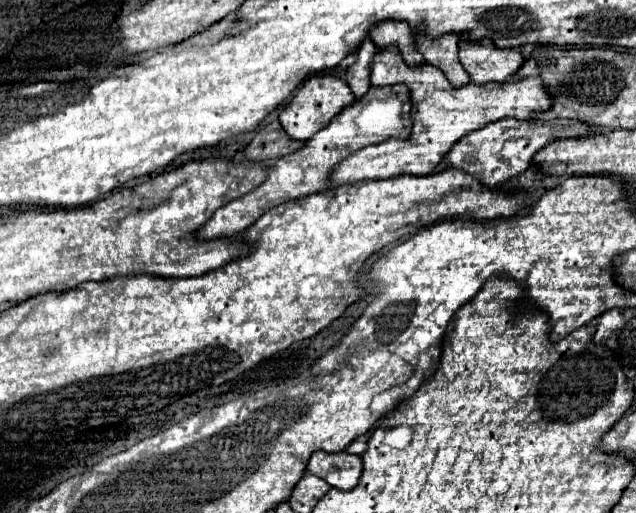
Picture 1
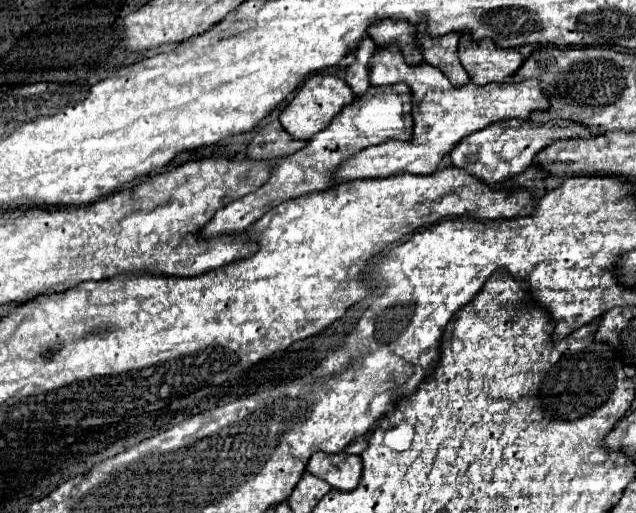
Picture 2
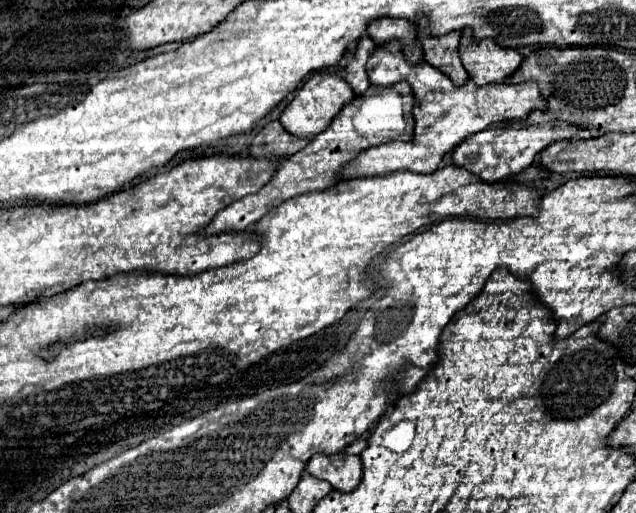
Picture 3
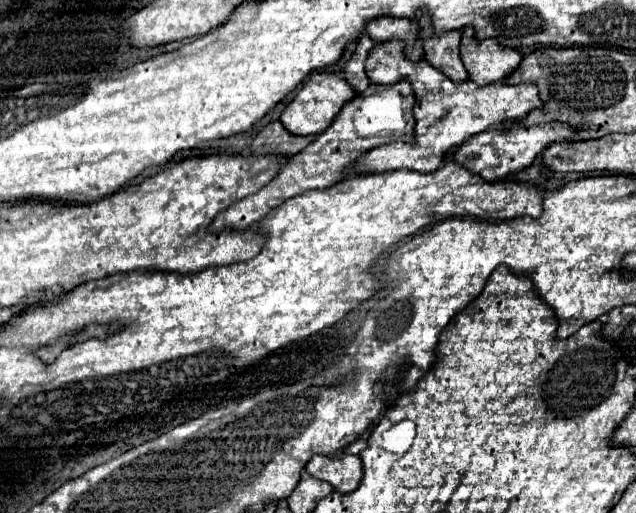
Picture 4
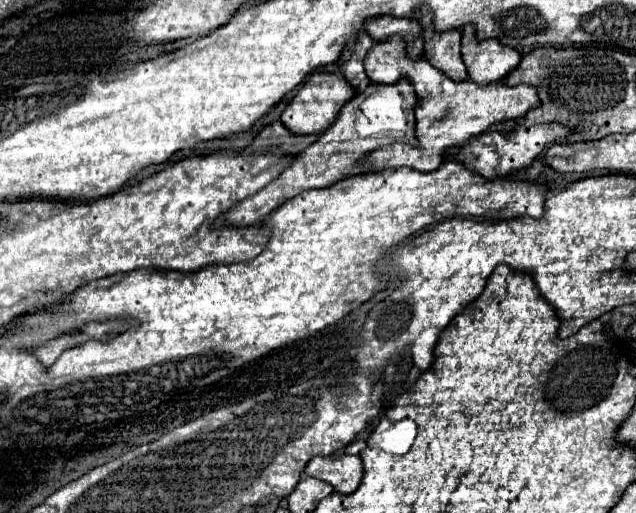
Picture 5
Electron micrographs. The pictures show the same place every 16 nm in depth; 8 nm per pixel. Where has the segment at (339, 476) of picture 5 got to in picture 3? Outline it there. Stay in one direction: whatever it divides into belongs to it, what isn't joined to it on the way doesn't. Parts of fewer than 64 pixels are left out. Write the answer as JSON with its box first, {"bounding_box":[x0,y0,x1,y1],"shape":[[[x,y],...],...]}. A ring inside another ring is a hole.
{"bounding_box":[306,452,362,492],"shape":[[[318,452],[306,464],[306,472],[330,482],[334,490],[352,492],[362,478],[362,460],[360,456],[350,456],[344,452],[332,456]]]}

